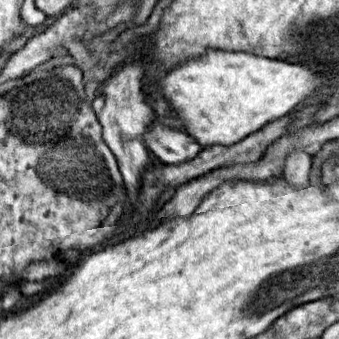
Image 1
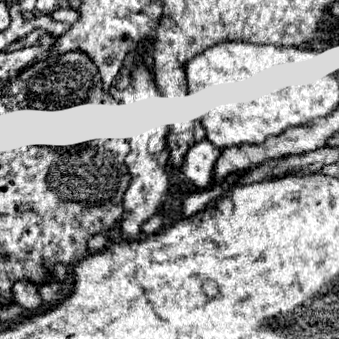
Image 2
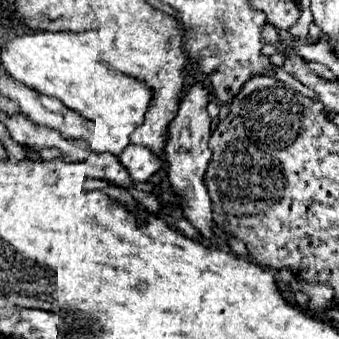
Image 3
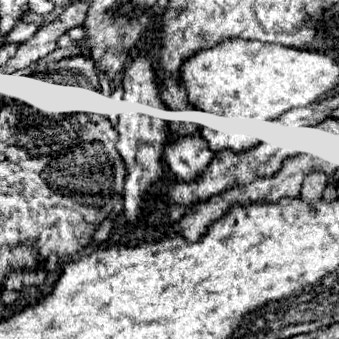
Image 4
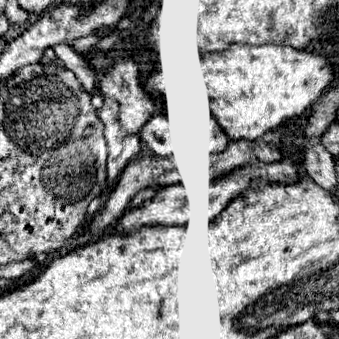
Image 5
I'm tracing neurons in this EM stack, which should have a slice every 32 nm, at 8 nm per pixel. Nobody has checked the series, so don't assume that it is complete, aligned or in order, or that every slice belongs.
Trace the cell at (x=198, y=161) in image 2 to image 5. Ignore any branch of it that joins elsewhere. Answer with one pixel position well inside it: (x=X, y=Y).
(x=164, y=136)

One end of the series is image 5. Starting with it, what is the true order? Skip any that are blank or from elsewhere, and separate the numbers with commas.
5, 1, 4, 3, 2

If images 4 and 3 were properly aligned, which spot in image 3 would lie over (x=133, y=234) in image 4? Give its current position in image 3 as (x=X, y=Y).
(x=203, y=235)

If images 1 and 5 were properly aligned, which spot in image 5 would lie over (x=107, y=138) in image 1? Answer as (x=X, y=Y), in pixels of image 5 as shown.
(x=107, y=135)

